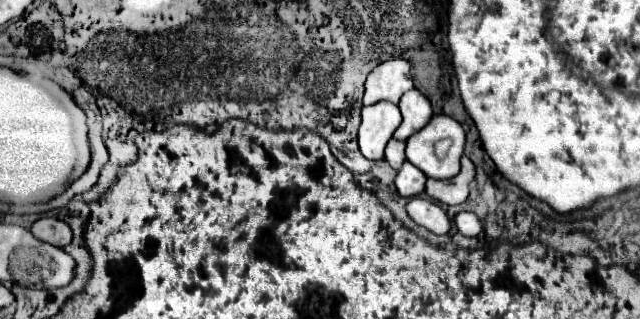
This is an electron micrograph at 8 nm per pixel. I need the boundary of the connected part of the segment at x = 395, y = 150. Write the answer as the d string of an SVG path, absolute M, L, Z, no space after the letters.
M391 139L387 143L387 149L385 149L385 159L387 163L393 167L393 169L401 169L401 165L407 161L405 157L405 143L403 141L397 141L397 139Z

